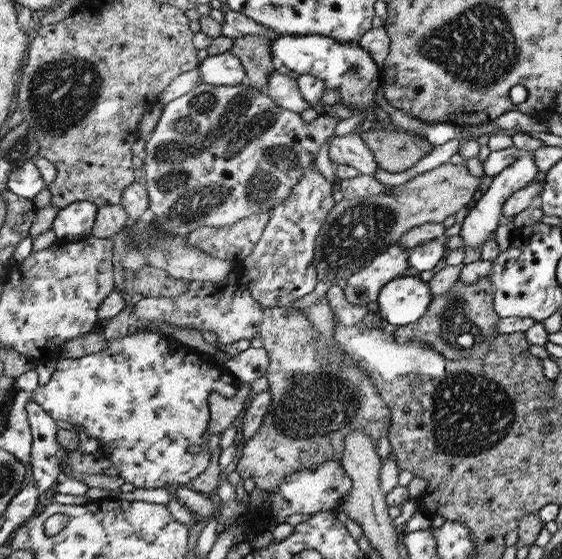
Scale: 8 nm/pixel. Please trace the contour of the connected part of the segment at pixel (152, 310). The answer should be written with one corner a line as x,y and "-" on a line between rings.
206,282
199,284
192,291
186,291
176,297
145,297
134,304
133,311
130,315
131,326
134,328
137,325
148,324
148,321
156,321
156,323
172,323
172,325
178,325
178,327
184,327
184,329
197,329
200,332
212,331
216,333
216,344
228,345
233,344
240,339
247,339
251,341
256,337
258,329
261,329
260,323
262,323
262,309
260,309
260,303
253,298
249,289
242,288
240,284
229,285
225,282
214,283

